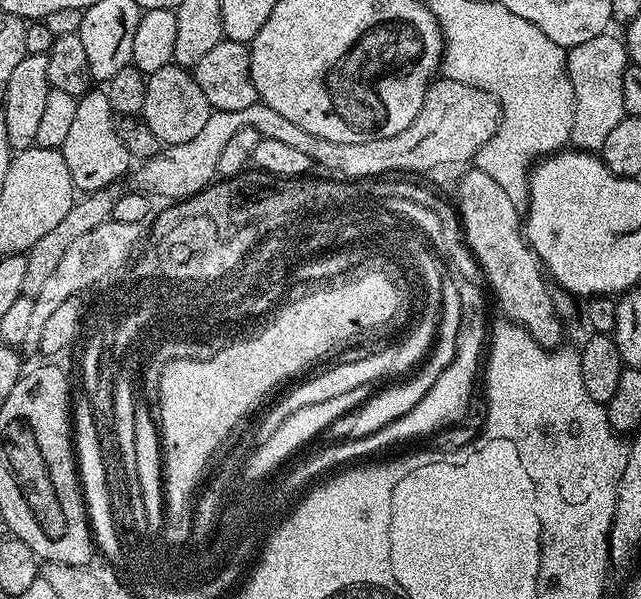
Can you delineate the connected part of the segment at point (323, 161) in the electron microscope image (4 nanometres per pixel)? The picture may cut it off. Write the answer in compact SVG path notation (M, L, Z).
M447 78L433 79L422 102L422 110L418 110L414 122L410 122L402 134L394 134L394 138L374 138L374 142L326 142L326 138L306 134L302 126L297 126L284 115L278 114L278 110L259 102L254 106L246 106L246 110L214 110L210 121L206 122L197 137L190 142L169 145L154 158L143 161L139 165L140 170L133 173L133 187L137 191L152 196L158 194L170 200L184 199L200 192L215 181L219 155L227 140L231 139L235 131L246 128L258 130L261 140L294 146L294 150L306 154L313 165L321 164L328 171L325 173L352 182L363 181L363 176L373 178L428 172L443 164L467 165L482 150L482 146L494 138L501 115L500 104L486 90Z

